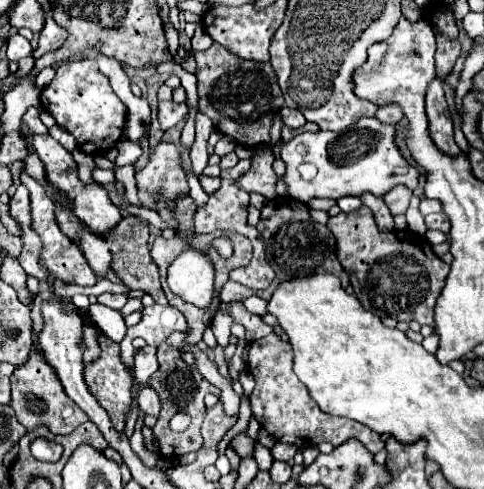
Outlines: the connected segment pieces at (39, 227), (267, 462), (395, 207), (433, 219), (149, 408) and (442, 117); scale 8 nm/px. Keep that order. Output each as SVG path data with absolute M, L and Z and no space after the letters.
M23 170L21 174L21 182L29 188L29 196L31 196L31 212L33 212L33 228L39 232L41 242L43 242L43 256L41 256L41 264L61 282L69 282L73 280L73 284L81 284L81 286L91 286L95 284L95 274L93 270L89 270L89 264L85 262L85 256L81 254L79 246L65 238L65 234L61 232L59 224L57 224L57 216L55 216L55 206L53 202L49 202L49 198L45 198L45 192L41 190L39 182L33 182L33 178L29 178Z
M255 442L253 458L255 458L255 462L257 462L259 470L269 470L269 468L271 468L271 464L273 464L273 456L271 456L269 448L263 448L263 446L261 446L261 444L257 444L257 442Z
M399 184L399 186L395 186L389 194L385 194L383 200L385 200L385 204L389 206L391 214L397 216L397 214L405 214L405 212L407 212L411 196L413 196L413 192L411 192L407 186Z
M443 212L425 216L425 224L427 228L435 228L435 230L441 230L443 234L449 234L449 218Z
M147 386L147 388L143 388L141 392L139 392L139 406L141 406L141 410L145 412L145 414L159 414L159 410L161 410L161 402L159 402L159 394L151 388L151 386Z
M435 78L427 90L427 118L429 118L429 136L435 142L435 146L451 158L461 154L461 148L453 140L453 122L449 116L449 108L439 78Z

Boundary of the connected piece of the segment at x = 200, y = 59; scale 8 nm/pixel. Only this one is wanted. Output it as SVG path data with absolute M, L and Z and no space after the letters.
M213 42L211 48L193 52L197 62L197 92L199 92L199 112L207 114L213 126L231 136L237 144L247 148L269 144L269 128L277 108L283 108L283 94L277 84L277 76L271 62L253 62L235 56L225 46Z

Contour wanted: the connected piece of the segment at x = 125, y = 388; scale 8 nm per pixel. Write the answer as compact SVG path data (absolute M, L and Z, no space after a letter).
M99 336L99 346L101 346L101 358L93 362L91 366L85 366L85 382L91 390L91 394L99 400L99 404L109 412L111 420L115 422L117 432L125 432L125 418L131 412L131 386L133 386L133 376L127 370L127 366L121 362L121 346L107 336Z

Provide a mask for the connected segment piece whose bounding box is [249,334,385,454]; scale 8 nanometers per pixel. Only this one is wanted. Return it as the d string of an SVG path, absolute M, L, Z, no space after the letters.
M269 334L249 346L249 372L255 378L255 390L251 394L251 410L261 424L277 442L287 442L297 448L317 446L321 442L331 442L339 446L349 438L363 442L373 454L377 454L385 442L379 434L369 430L365 424L349 418L325 414L315 400L311 400L307 386L293 372L293 350L289 342L283 342L277 334Z

